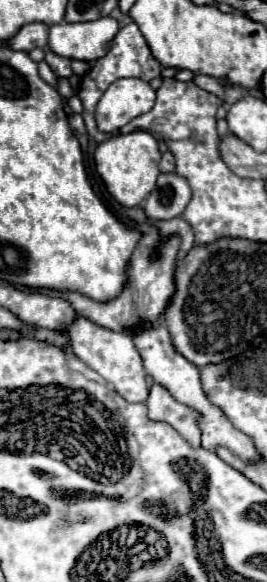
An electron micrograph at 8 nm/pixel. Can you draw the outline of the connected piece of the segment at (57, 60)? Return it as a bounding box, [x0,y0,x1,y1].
[44,49,72,77]

